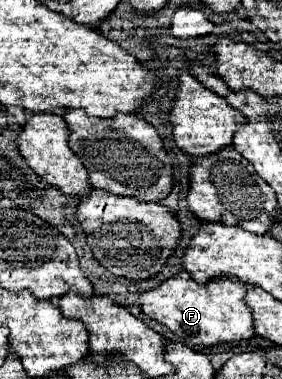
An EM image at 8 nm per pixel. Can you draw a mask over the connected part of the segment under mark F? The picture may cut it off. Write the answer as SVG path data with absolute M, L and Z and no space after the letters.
M179 271L177 275L165 279L157 287L135 295L141 311L149 319L155 319L157 323L169 327L179 339L191 341L191 345L201 347L233 343L241 339L251 339L255 335L251 309L245 305L243 297L245 283L235 277L217 277L199 285L185 271Z

